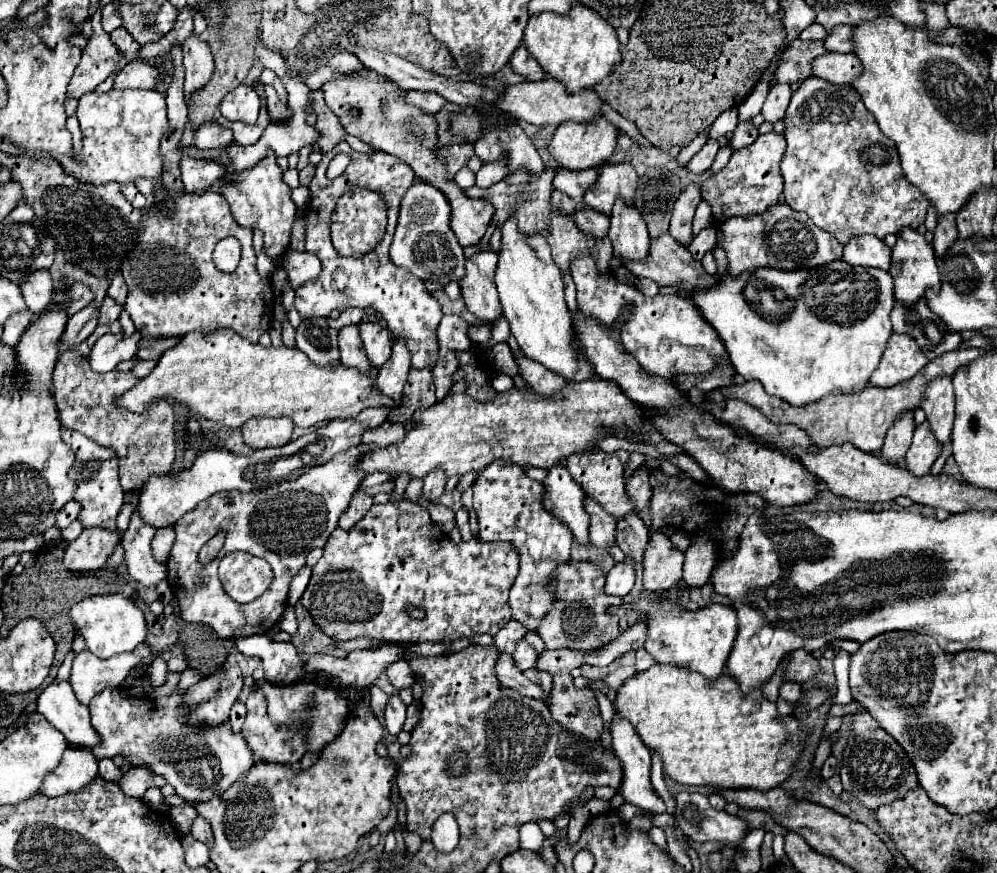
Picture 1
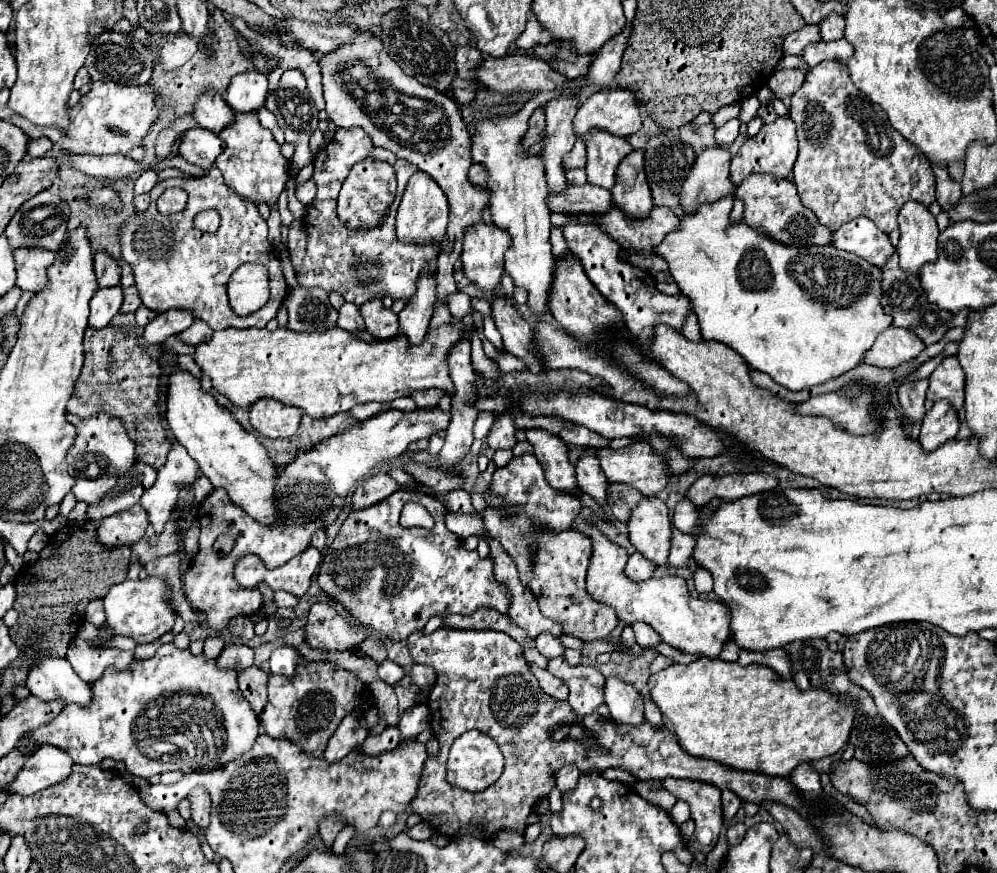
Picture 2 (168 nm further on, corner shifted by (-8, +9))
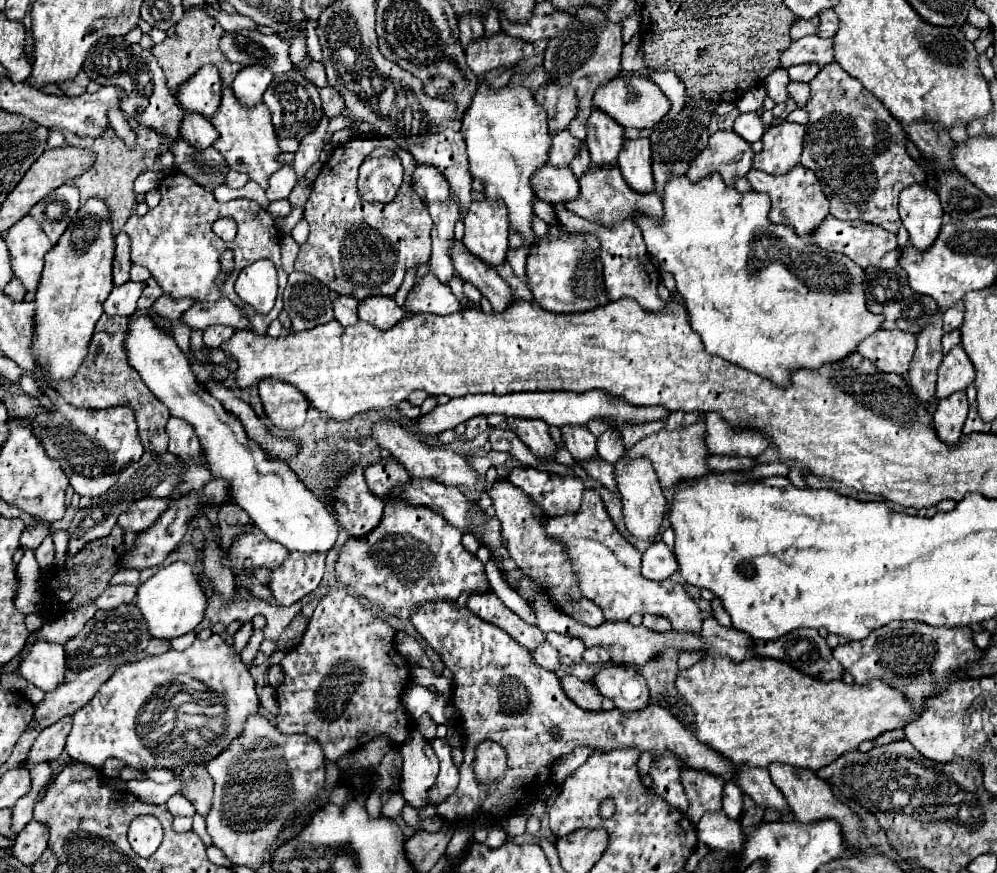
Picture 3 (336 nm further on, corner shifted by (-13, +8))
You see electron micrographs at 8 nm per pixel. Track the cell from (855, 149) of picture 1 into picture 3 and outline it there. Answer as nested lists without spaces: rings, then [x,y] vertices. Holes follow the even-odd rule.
[[[836,62],[824,66],[820,74],[808,82],[808,86],[810,98],[804,104],[804,110],[810,114],[810,120],[806,124],[800,164],[818,176],[822,190],[830,200],[830,214],[838,220],[864,220],[878,224],[884,230],[898,232],[902,226],[898,214],[898,196],[902,188],[926,184],[924,170],[908,154],[908,134],[902,130],[900,122],[884,110],[884,104],[874,94],[868,94],[868,90],[860,86],[860,80],[852,78]]]

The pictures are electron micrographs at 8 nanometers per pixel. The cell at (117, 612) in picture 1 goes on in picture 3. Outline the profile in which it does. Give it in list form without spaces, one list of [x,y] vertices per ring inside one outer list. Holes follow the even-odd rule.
[[[174,562],[174,564],[164,566],[150,580],[140,584],[136,598],[134,598],[134,606],[142,612],[148,624],[148,630],[154,638],[170,640],[186,632],[192,632],[200,624],[200,620],[204,618],[204,610],[206,610],[206,594],[192,566],[186,562]]]

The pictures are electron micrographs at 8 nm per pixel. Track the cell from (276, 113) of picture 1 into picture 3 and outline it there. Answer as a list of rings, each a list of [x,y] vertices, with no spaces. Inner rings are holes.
[[[296,68],[290,70],[288,74],[274,76],[272,86],[264,94],[264,104],[268,106],[272,114],[272,122],[274,122],[278,136],[284,136],[284,138],[302,140],[304,136],[312,134],[318,128],[324,116],[322,104],[320,104],[320,90],[312,82],[308,82]]]

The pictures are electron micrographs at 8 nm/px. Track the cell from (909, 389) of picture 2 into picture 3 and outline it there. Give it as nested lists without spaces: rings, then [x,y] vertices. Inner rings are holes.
[[[936,316],[936,322],[932,322],[932,326],[926,326],[920,334],[918,334],[918,348],[914,354],[914,360],[910,364],[908,370],[908,384],[914,390],[914,394],[926,402],[934,396],[934,388],[936,388],[936,374],[942,362],[942,316]]]

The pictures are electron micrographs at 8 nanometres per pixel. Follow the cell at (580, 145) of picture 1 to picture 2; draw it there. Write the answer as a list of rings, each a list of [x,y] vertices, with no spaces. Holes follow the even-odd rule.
[[[601,89],[593,93],[579,107],[573,121],[577,137],[585,135],[591,129],[629,137],[637,133],[641,125],[641,105],[637,97],[625,89]]]

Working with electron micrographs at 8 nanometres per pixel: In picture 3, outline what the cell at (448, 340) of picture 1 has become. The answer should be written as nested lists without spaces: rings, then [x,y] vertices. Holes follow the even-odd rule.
[[[476,416],[476,418],[472,418],[472,420],[466,422],[466,432],[464,432],[464,436],[466,436],[466,440],[472,440],[472,438],[476,438],[480,432],[484,432],[486,428],[488,428],[486,418],[484,418],[484,416]]]

